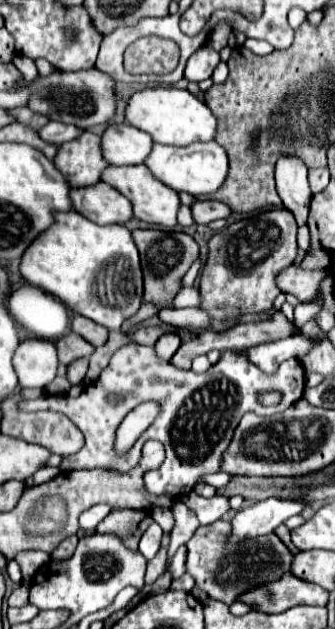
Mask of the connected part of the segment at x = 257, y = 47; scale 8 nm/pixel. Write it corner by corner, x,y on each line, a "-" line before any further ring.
246,39
244,47
250,49
254,55
268,55
268,53
274,51
272,45
268,45
266,41
256,41
256,39

